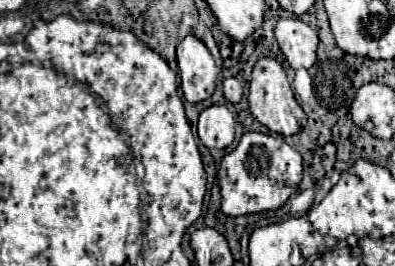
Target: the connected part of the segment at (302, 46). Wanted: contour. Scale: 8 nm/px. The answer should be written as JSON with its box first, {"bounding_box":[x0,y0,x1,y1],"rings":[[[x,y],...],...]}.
{"bounding_box":[274,18,318,68],"rings":[[[280,18],[274,28],[276,40],[288,64],[298,68],[310,68],[316,62],[318,32],[300,18]]]}

